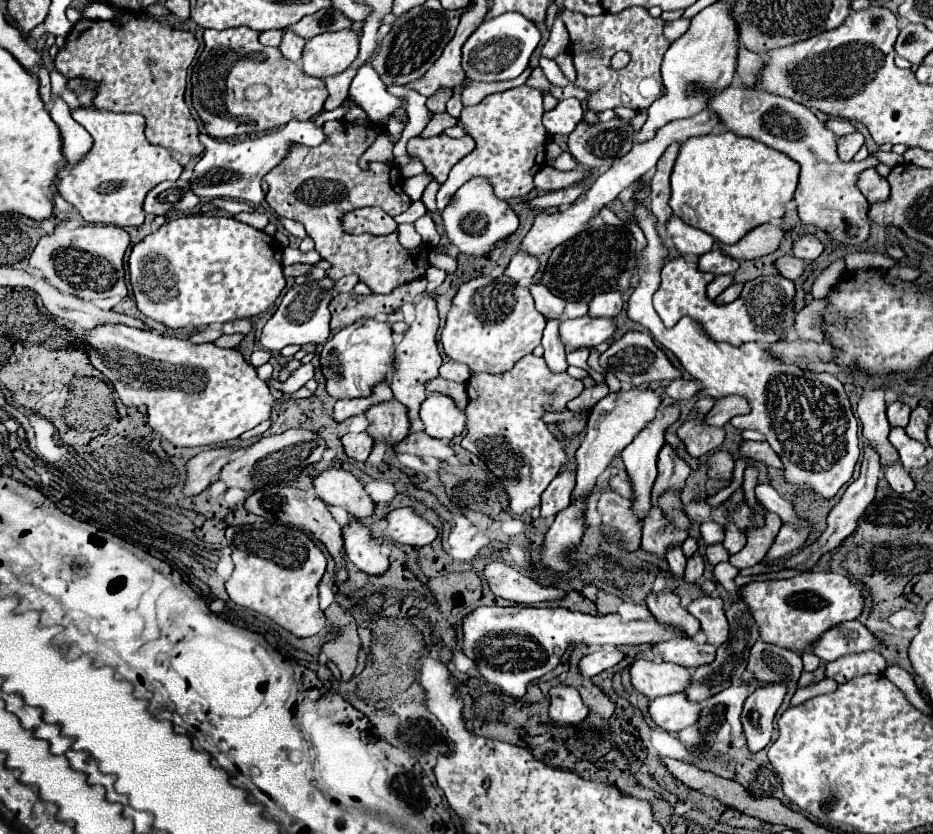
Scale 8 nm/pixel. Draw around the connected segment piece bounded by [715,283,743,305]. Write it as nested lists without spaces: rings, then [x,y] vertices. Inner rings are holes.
[[[733,283],[729,289],[725,289],[715,301],[719,303],[719,305],[723,305],[723,303],[731,303],[731,301],[735,301],[737,297],[739,297],[739,293],[741,293],[741,289],[743,289],[743,285],[741,283]]]

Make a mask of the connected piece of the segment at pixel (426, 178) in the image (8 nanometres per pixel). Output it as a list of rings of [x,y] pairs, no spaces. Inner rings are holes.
[[[421,173],[421,175],[417,175],[417,177],[405,179],[403,191],[409,195],[411,201],[417,201],[417,199],[421,197],[421,193],[423,193],[423,189],[425,189],[425,185],[427,185],[429,181],[431,181],[431,175],[427,175],[427,173]]]

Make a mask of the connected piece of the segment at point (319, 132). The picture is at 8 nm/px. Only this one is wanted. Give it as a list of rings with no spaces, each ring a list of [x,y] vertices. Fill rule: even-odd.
[[[289,121],[279,131],[273,131],[255,139],[243,139],[237,143],[225,143],[225,141],[215,141],[213,137],[207,137],[203,143],[205,155],[203,159],[197,161],[193,175],[189,179],[189,187],[201,199],[231,197],[231,199],[241,199],[247,203],[263,205],[265,191],[261,189],[261,179],[267,171],[271,171],[275,165],[283,161],[289,145],[301,143],[301,145],[315,147],[315,145],[321,145],[323,141],[325,141],[323,129],[315,127],[313,121]]]

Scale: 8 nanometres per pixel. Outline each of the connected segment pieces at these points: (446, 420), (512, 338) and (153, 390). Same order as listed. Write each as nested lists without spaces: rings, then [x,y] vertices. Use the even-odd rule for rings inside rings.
[[[433,393],[421,405],[421,421],[429,437],[451,441],[465,429],[465,411],[459,411],[447,395]]]
[[[483,275],[459,287],[441,333],[441,343],[449,359],[465,363],[475,373],[505,373],[523,355],[533,353],[541,345],[543,329],[545,317],[535,309],[529,289],[505,275],[499,279]]]
[[[97,325],[81,333],[81,343],[85,345],[89,363],[113,383],[125,407],[145,407],[147,425],[175,447],[199,447],[231,441],[267,421],[271,415],[275,399],[269,387],[257,377],[255,367],[251,367],[237,349],[221,349],[213,343],[193,345],[177,337],[165,337],[155,329],[145,331],[127,325]]]

